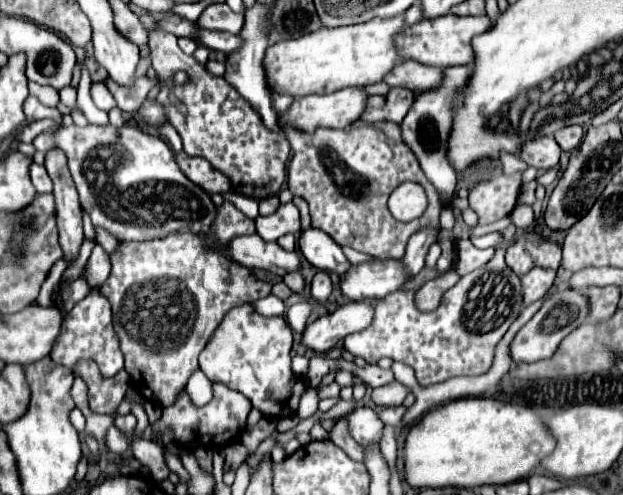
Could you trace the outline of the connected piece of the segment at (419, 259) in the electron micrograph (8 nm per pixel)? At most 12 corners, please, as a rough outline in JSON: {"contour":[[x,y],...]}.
{"contour":[[437,230],[411,236],[401,260],[409,278],[425,266],[425,254],[437,242]]}

